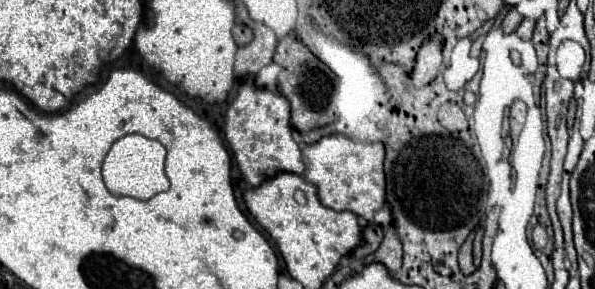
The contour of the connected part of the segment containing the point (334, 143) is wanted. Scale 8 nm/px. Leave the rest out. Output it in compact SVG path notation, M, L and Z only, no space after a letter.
M342 134L322 136L314 144L302 146L302 162L304 172L300 174L304 180L316 186L316 194L322 206L332 210L350 210L356 216L366 218L368 222L374 220L374 212L384 206L386 182L384 182L384 144L364 144L354 142Z

